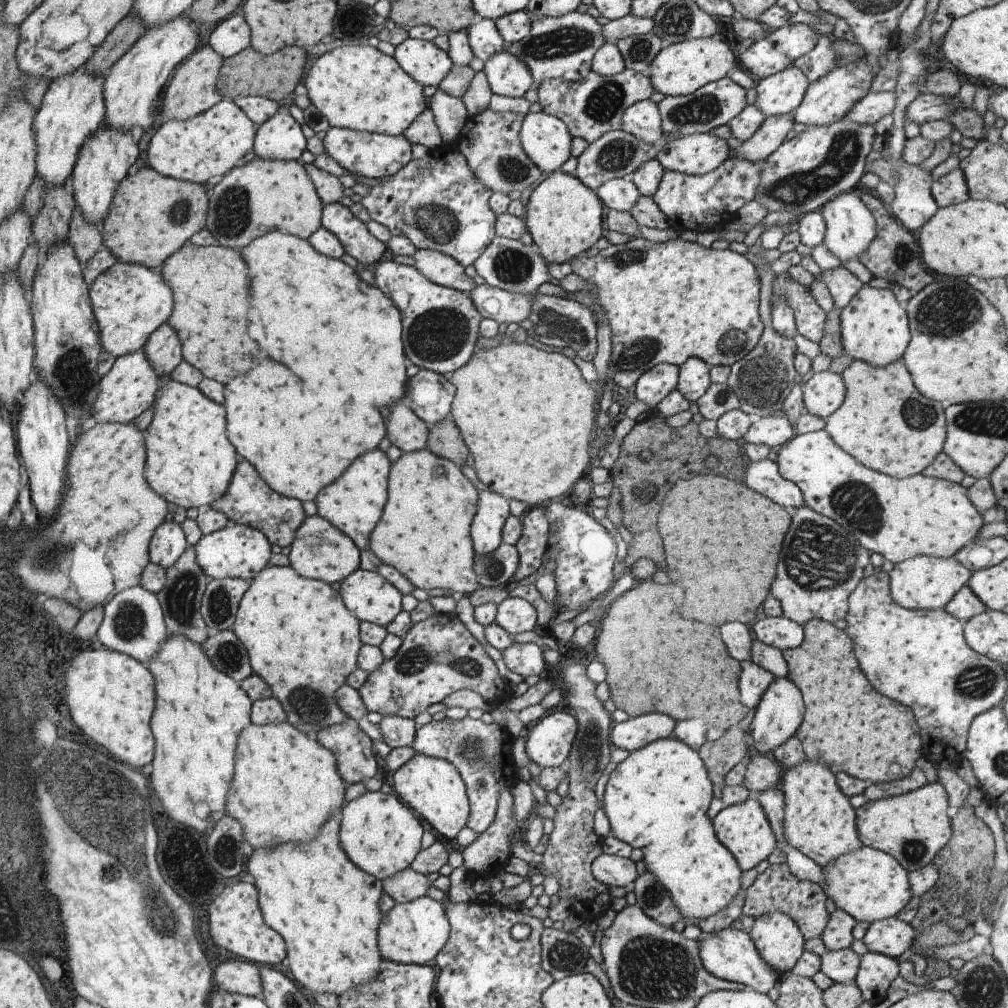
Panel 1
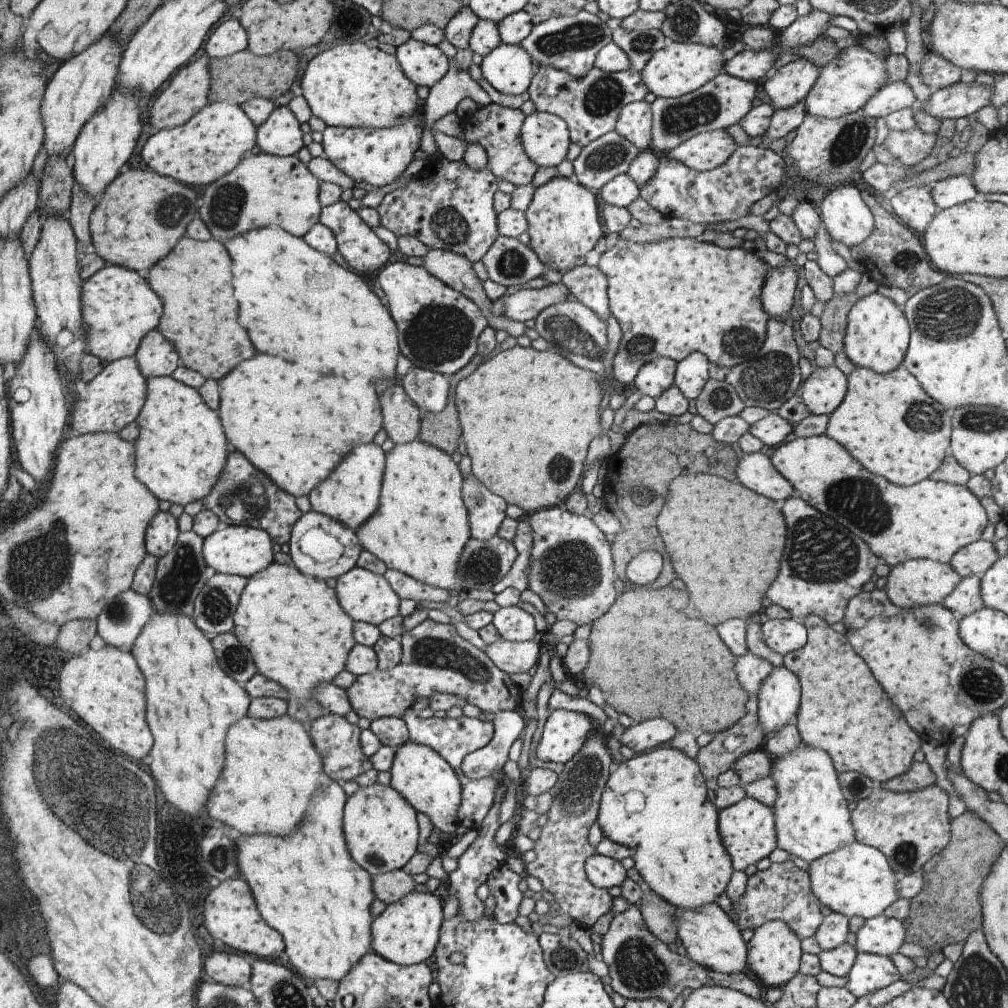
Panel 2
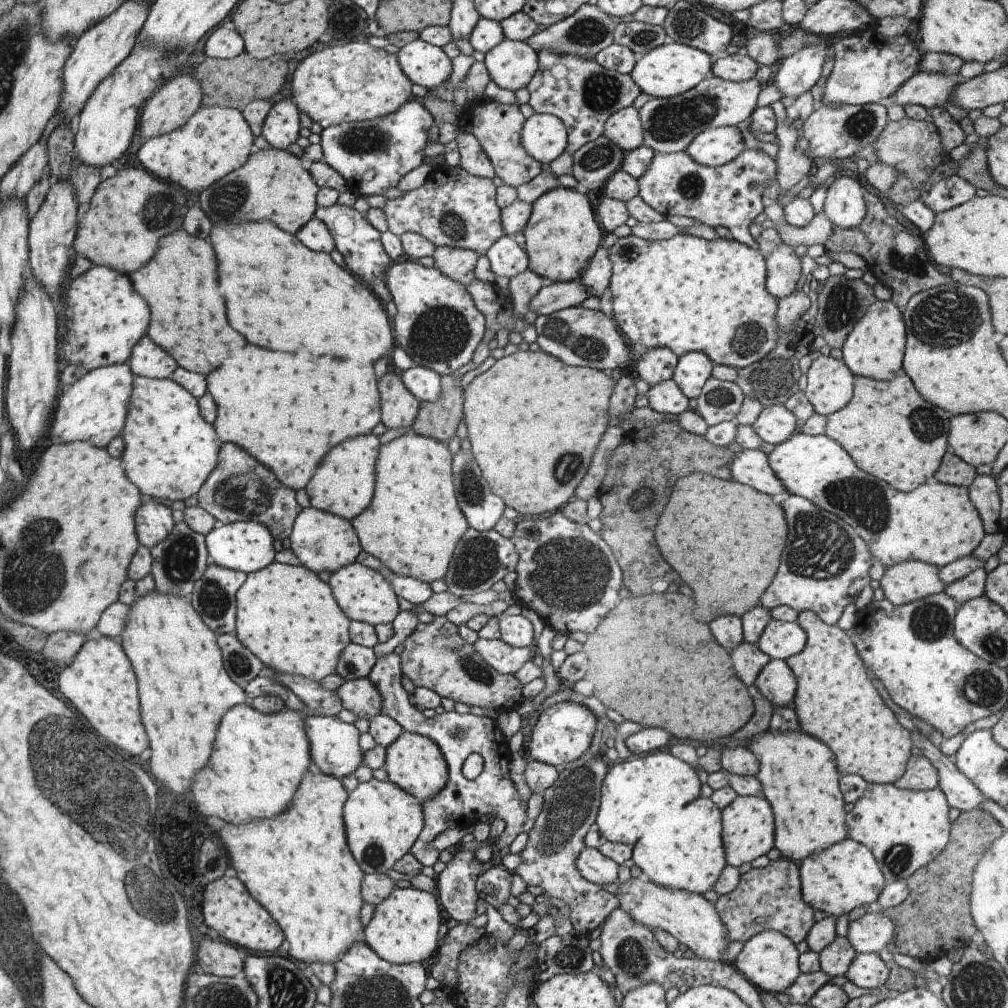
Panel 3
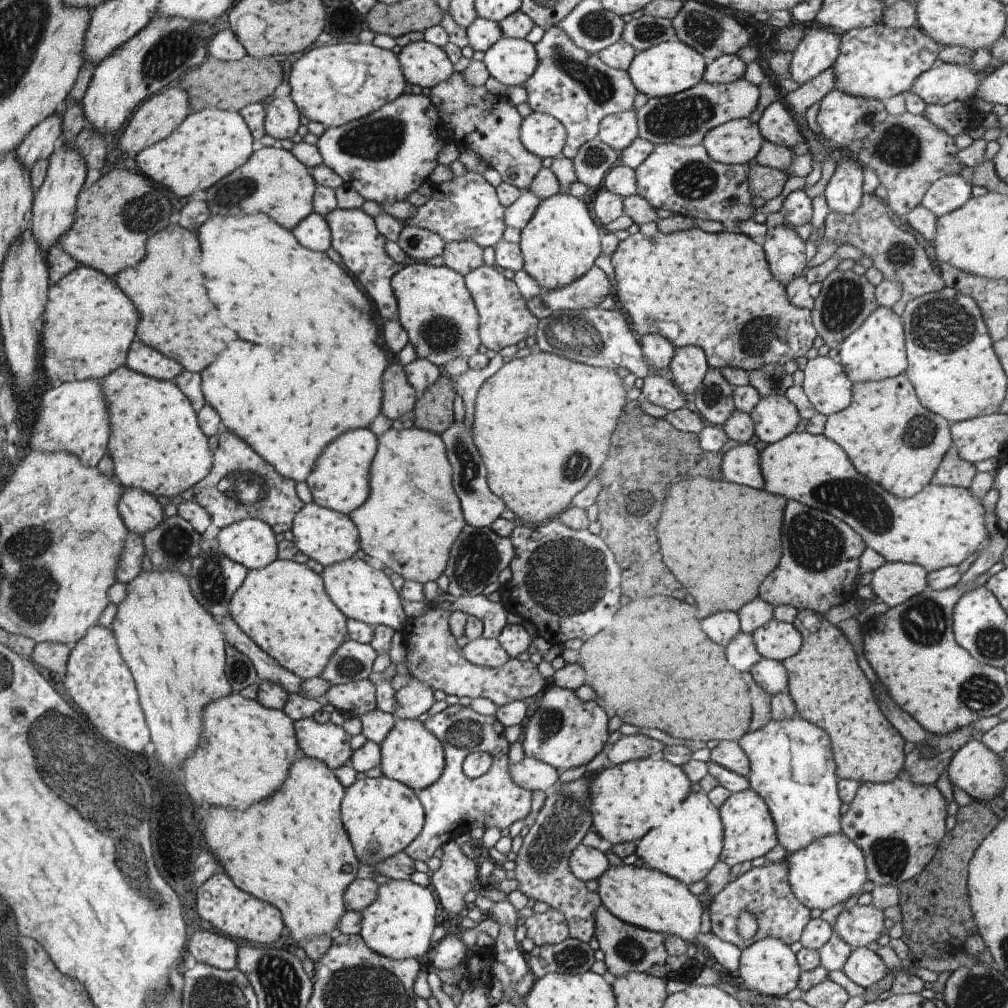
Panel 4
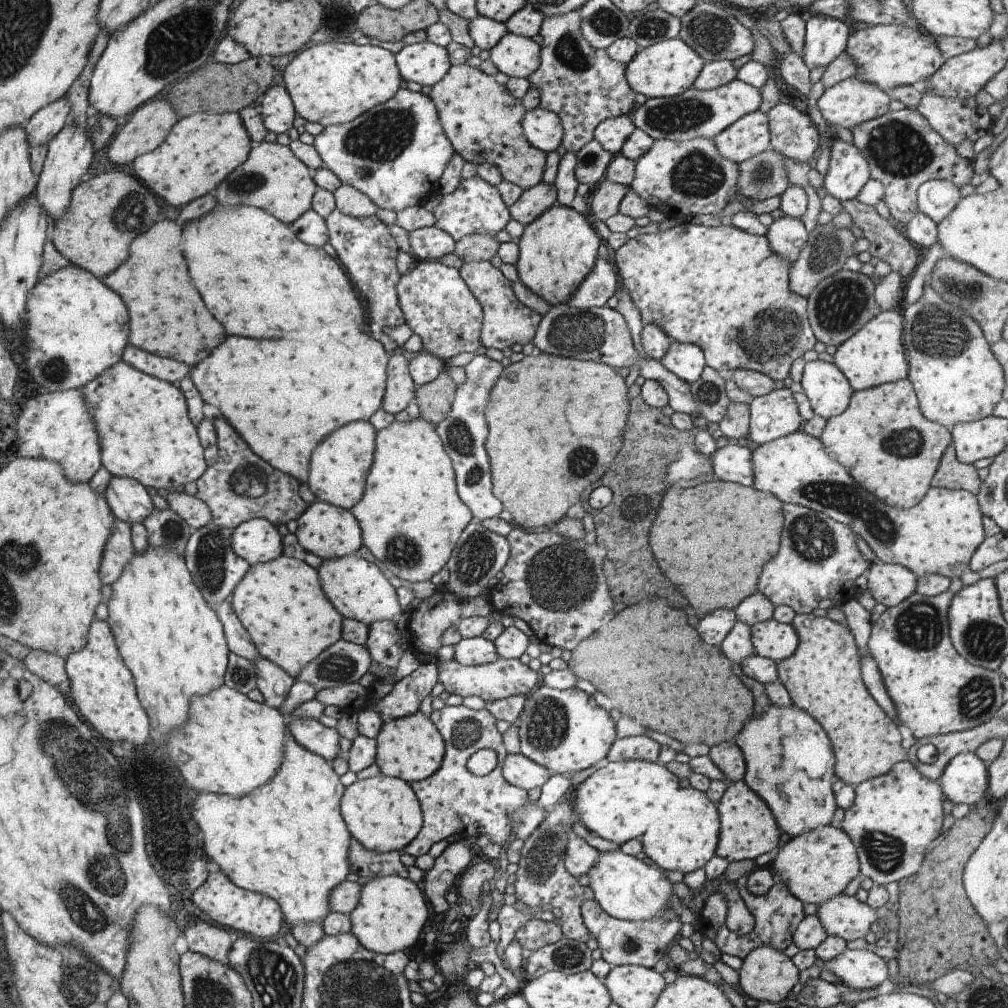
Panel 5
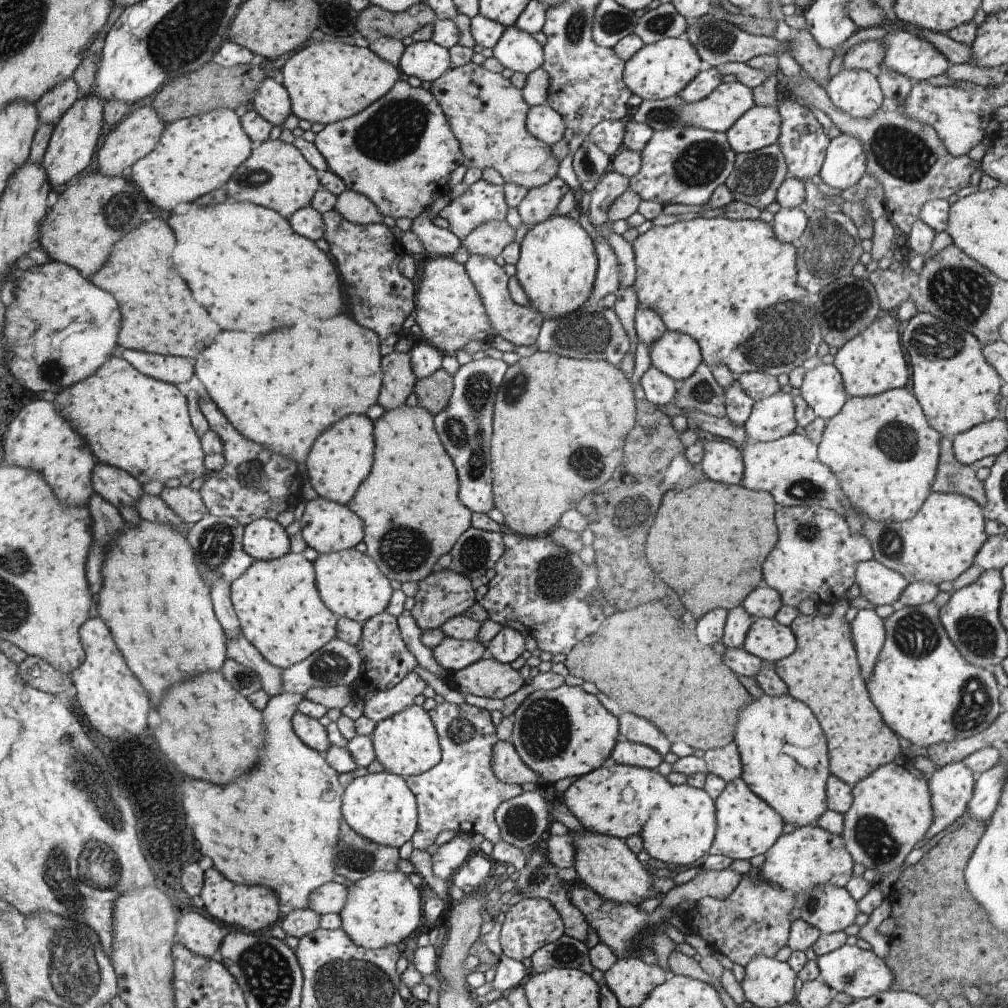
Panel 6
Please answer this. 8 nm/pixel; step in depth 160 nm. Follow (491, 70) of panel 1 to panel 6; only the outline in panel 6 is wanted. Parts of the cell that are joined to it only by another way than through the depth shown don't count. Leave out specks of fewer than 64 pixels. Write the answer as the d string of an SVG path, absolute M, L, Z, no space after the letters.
M516 25L505 27L504 34L493 48L493 54L505 68L525 75L542 67L545 61L543 46L532 34Z

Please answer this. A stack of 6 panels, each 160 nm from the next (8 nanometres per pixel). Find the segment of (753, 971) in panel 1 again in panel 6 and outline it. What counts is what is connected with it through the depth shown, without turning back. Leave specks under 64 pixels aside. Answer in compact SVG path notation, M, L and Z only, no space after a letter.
M586 830L581 833L568 831L567 834L575 844L574 867L578 877L598 896L614 903L630 903L636 906L646 898L657 896L652 890L652 874L638 861L637 853L628 848L625 840Z

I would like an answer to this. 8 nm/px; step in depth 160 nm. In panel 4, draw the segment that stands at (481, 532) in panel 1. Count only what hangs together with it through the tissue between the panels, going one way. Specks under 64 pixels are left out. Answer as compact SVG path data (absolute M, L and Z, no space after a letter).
M455 421L440 434L447 448L447 457L453 468L453 489L461 500L465 522L474 528L491 527L494 521L504 512L504 501L496 496L487 483L487 468L481 454L473 441L473 428L464 421Z

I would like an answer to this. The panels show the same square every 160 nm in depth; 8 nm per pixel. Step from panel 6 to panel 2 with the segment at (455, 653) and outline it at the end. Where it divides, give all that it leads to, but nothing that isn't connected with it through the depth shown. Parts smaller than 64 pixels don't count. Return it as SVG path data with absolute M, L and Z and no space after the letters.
M501 639L486 645L483 651L502 672L510 675L528 672L539 662L541 648L536 640L517 643Z

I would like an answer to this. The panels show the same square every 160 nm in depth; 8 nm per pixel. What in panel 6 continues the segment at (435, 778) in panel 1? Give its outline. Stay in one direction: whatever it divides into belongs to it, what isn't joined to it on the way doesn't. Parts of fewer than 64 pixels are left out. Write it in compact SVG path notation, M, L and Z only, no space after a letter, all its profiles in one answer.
M412 703L394 716L376 723L371 734L376 759L386 771L410 778L436 766L441 759L438 733L429 712L422 705Z

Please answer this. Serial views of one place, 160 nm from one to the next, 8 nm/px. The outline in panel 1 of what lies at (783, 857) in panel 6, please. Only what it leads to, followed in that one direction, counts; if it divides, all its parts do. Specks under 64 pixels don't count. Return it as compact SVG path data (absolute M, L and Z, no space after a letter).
M866 845L844 853L823 867L822 890L837 908L860 922L875 923L896 914L913 896L908 871L888 853Z

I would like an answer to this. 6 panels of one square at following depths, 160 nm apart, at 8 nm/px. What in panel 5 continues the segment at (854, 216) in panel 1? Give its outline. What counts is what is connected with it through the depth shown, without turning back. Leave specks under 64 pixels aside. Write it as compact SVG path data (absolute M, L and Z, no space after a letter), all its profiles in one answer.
M835 137L831 147L831 157L828 170L823 176L823 187L827 194L842 201L856 199L860 189L870 179L869 164L860 149L854 144L846 143L844 140Z

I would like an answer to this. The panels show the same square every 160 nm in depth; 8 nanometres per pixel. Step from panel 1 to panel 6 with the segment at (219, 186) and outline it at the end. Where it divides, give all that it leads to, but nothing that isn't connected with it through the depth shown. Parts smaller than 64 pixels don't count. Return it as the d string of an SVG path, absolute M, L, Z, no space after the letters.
M280 139L265 140L257 145L246 162L225 184L226 194L235 201L271 208L289 219L296 211L310 205L314 194L322 186L316 171L292 143Z

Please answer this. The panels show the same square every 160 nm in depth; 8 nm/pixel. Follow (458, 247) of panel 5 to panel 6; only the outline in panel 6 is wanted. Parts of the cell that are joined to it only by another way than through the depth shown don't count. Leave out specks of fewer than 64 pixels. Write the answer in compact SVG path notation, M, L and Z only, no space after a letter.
M494 219L474 228L461 240L461 244L468 248L470 255L489 256L495 259L506 245L514 242L515 234L516 229L510 226L506 219L501 221Z

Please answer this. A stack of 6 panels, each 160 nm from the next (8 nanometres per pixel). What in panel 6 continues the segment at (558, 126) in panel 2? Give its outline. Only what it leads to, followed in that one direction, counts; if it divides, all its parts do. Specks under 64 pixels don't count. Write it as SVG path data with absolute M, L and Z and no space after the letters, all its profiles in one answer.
M532 105L527 114L526 128L538 140L552 146L564 136L566 124L562 115L550 105Z

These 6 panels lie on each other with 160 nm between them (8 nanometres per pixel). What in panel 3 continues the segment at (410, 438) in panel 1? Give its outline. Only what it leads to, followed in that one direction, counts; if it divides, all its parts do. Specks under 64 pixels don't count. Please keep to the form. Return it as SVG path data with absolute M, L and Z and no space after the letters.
M392 364L377 384L380 394L381 422L387 429L413 426L418 415L419 401L402 383L401 372Z

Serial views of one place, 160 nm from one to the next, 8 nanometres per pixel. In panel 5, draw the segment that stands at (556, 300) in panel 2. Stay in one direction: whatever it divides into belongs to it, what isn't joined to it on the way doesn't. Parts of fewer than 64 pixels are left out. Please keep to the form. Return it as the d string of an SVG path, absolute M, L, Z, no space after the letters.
M598 256L594 268L569 300L568 305L582 310L603 307L608 298L615 295L618 277L612 257L606 260Z

